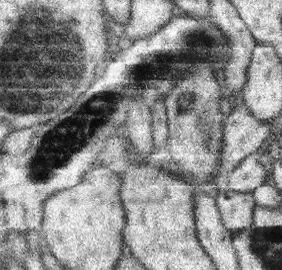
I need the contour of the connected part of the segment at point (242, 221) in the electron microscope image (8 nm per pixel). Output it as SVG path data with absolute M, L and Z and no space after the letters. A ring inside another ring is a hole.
M228 189L227 192L220 192L215 202L221 211L224 225L233 234L253 226L254 210L258 204L252 193Z

